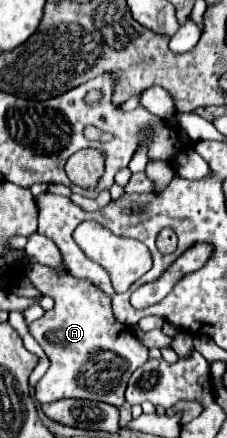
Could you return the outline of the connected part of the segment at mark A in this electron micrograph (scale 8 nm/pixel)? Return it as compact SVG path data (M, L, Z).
M31 262L25 276L33 286L55 298L55 308L29 324L31 336L45 350L51 366L35 386L35 398L41 404L61 398L83 398L121 406L131 374L149 360L149 348L135 338L135 332L121 324L111 310L111 298L89 280L73 278L67 272L55 272Z

